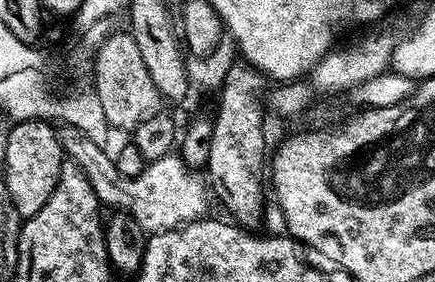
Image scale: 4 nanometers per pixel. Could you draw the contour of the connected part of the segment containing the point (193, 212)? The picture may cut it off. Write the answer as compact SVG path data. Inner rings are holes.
M62 125L57 128L57 133L63 156L85 173L99 204L103 208L126 211L144 232L173 231L207 214L206 206L212 203L207 180L193 166L187 165L181 154L171 153L147 162L139 175L129 179L116 169L114 155L106 147L96 145L80 129Z

